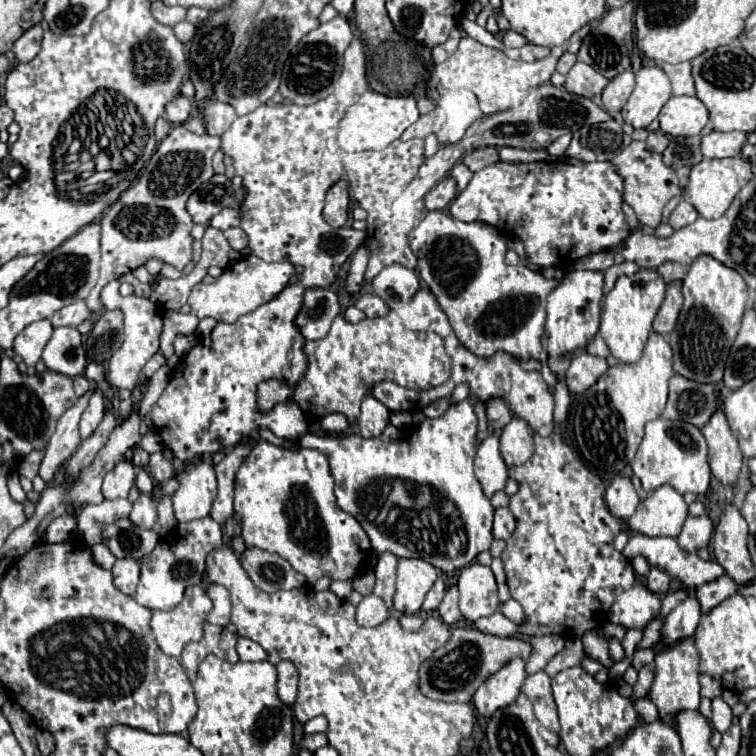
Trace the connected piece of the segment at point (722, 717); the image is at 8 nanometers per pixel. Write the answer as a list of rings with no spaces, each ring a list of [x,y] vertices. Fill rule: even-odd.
[[[713,698],[713,718],[711,718],[711,724],[721,734],[733,724],[733,712],[731,712],[729,704],[723,702],[723,698]]]

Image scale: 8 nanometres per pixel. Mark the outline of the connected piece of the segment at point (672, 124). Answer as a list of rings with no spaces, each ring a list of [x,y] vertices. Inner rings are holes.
[[[673,96],[661,108],[657,120],[665,134],[687,138],[697,136],[705,128],[709,112],[695,96]]]

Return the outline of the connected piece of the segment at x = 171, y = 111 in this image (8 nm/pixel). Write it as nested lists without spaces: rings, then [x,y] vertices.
[[[177,96],[165,106],[165,118],[171,124],[183,124],[189,116],[191,116],[191,100],[185,96]]]

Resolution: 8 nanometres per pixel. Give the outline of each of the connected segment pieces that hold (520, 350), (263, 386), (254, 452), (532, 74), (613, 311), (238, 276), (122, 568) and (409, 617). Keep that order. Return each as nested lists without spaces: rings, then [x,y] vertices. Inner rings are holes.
[[[429,212],[419,226],[415,226],[409,234],[409,246],[413,254],[417,256],[419,264],[419,276],[423,284],[435,294],[441,310],[447,314],[459,342],[473,352],[475,356],[489,358],[497,352],[507,352],[515,360],[523,362],[529,358],[535,358],[543,364],[543,379],[548,385],[549,392],[553,394],[556,377],[547,366],[547,352],[541,344],[541,338],[545,336],[545,304],[547,296],[553,288],[559,286],[559,280],[547,280],[541,272],[533,272],[523,264],[509,266],[505,264],[505,252],[507,252],[507,240],[505,236],[483,222],[459,222],[443,212]]]
[[[389,312],[383,318],[365,318],[357,324],[345,322],[343,316],[337,316],[329,334],[315,342],[307,340],[303,350],[307,356],[307,370],[295,386],[275,378],[259,384],[259,412],[269,412],[277,402],[295,400],[307,420],[321,420],[327,414],[339,412],[345,414],[349,424],[353,424],[359,416],[361,400],[375,384],[387,378],[411,390],[429,390],[441,386],[451,376],[451,358],[443,348],[443,340],[433,332],[405,330],[395,312]]]
[[[257,440],[235,474],[235,512],[243,518],[241,536],[247,548],[277,552],[297,572],[301,572],[309,584],[321,576],[329,576],[333,580],[351,580],[363,566],[367,552],[371,552],[371,544],[361,524],[335,504],[333,484],[335,482],[329,472],[329,458],[323,452],[309,448],[289,450],[269,444],[267,440]]]
[[[467,36],[467,38],[461,38],[455,54],[447,62],[443,62],[435,68],[433,76],[439,82],[439,88],[445,88],[445,90],[469,88],[469,90],[473,90],[475,96],[479,98],[483,114],[495,114],[495,112],[519,106],[531,88],[537,88],[539,84],[547,84],[551,74],[555,72],[557,60],[563,56],[563,52],[565,52],[563,46],[553,46],[549,68],[545,68],[545,66],[535,66],[535,62],[511,60],[503,52],[499,52],[495,48],[487,48]]]
[[[639,270],[633,276],[617,278],[613,290],[603,298],[599,334],[603,336],[611,354],[619,362],[631,364],[631,362],[639,360],[639,356],[643,354],[643,346],[651,332],[653,318],[665,298],[665,290],[667,290],[667,284],[657,274],[657,270]]]
[[[245,256],[237,260],[233,266],[225,268],[223,274],[215,278],[215,282],[207,284],[207,288],[203,282],[199,282],[189,296],[191,298],[189,306],[193,308],[193,314],[197,314],[197,318],[211,316],[217,322],[233,324],[239,316],[245,316],[255,308],[259,308],[261,304],[273,300],[289,284],[293,274],[295,274],[293,264],[287,264],[287,262],[269,264],[265,260],[259,260],[257,256]]]
[[[119,558],[113,566],[113,584],[127,596],[135,596],[135,588],[139,584],[139,562],[131,558]]]
[[[403,614],[403,616],[399,616],[399,624],[401,624],[401,628],[403,630],[419,630],[421,626],[423,626],[423,616],[419,616],[419,614]]]

